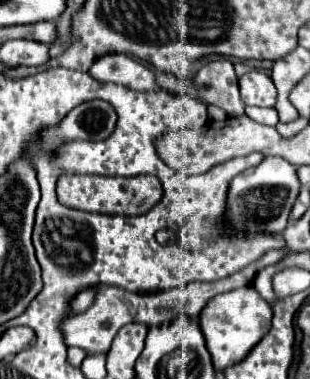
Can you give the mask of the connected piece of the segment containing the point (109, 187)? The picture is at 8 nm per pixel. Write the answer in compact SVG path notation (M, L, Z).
M65 175L57 185L57 199L65 207L109 213L109 215L143 215L162 198L162 185L153 175L135 177L99 177L99 175Z

